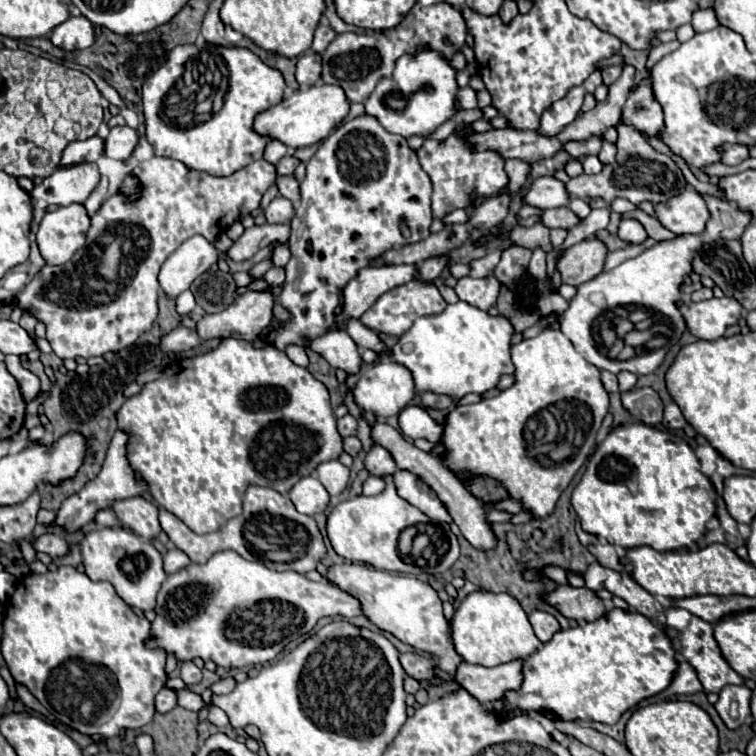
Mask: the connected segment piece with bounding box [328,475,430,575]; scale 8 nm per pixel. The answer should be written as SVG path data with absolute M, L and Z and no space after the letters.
M386 475L384 480L386 489L380 495L374 495L374 497L358 495L350 501L338 503L332 509L332 513L328 515L330 543L338 555L342 555L344 559L348 559L352 563L368 563L368 565L382 569L382 571L418 575L418 573L422 573L422 569L414 563L406 563L400 557L398 547L396 547L398 535L402 529L418 525L418 523L428 523L430 519L396 493L392 475Z

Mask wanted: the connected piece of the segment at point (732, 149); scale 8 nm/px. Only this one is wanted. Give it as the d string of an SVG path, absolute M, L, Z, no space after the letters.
M726 145L722 149L722 163L726 165L738 165L748 157L748 147L746 145Z

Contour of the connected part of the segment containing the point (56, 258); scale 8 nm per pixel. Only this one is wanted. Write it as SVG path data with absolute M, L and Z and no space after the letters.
M78 203L46 213L36 233L36 243L46 265L62 265L82 247L90 217Z

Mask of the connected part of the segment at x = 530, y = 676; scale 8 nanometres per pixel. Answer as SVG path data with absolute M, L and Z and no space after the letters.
M614 607L600 619L584 623L584 627L578 625L558 631L540 651L530 655L524 661L524 683L520 691L514 691L514 695L506 695L506 701L512 705L512 709L502 709L500 715L504 719L510 719L528 711L546 711L546 715L554 713L562 719L600 721L606 725L614 725L624 711L664 691L672 683L676 669L676 651L664 627L638 611L622 611Z

